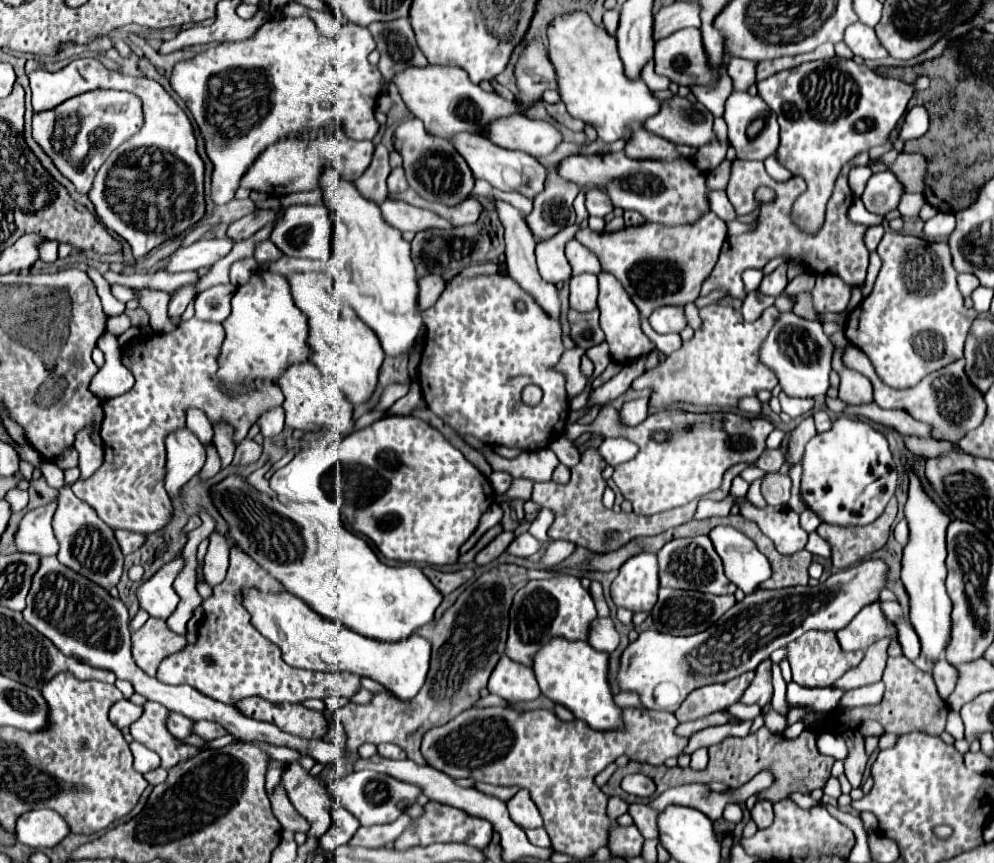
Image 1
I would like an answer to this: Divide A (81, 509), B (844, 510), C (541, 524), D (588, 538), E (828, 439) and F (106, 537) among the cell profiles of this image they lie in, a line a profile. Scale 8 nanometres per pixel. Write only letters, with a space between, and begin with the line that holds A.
A F
B E
C
D

